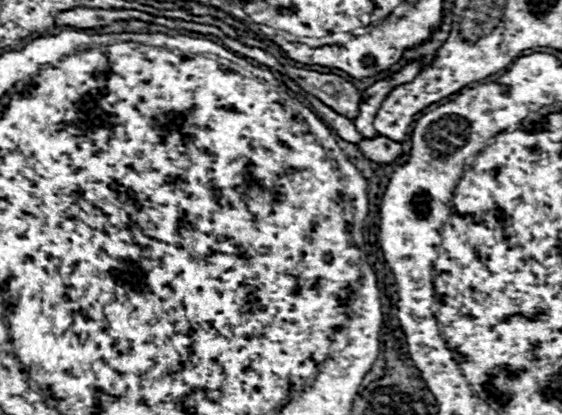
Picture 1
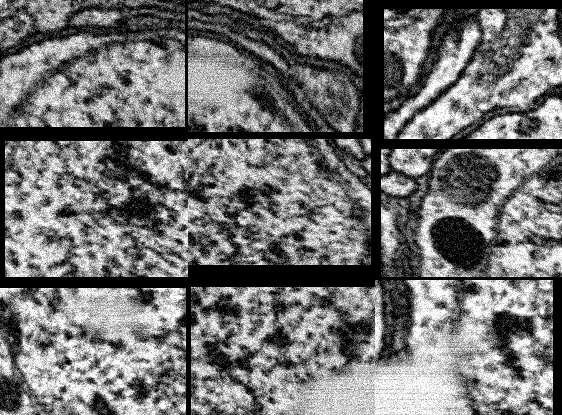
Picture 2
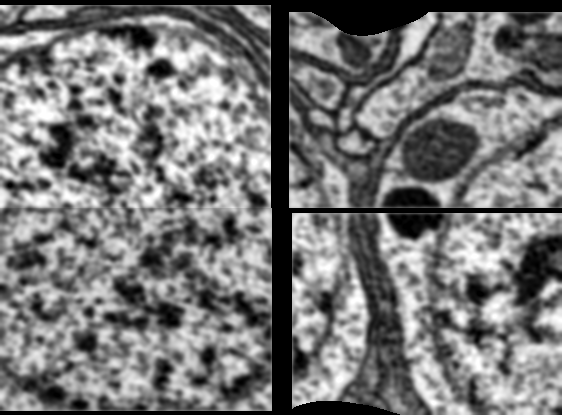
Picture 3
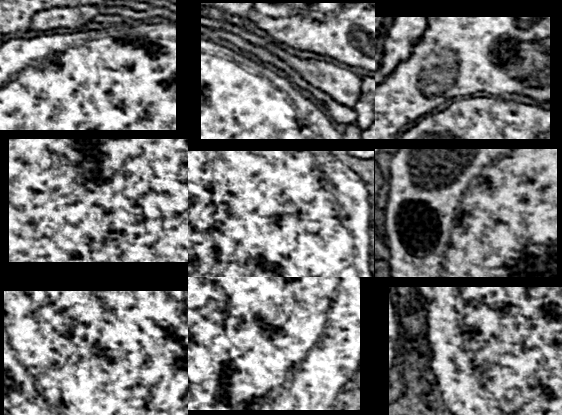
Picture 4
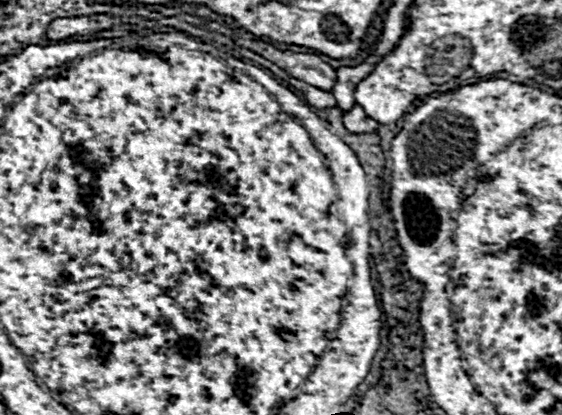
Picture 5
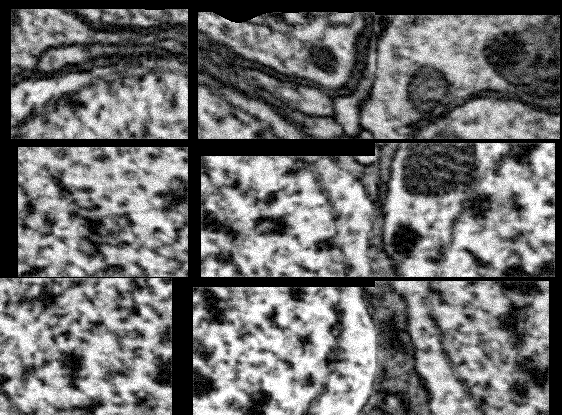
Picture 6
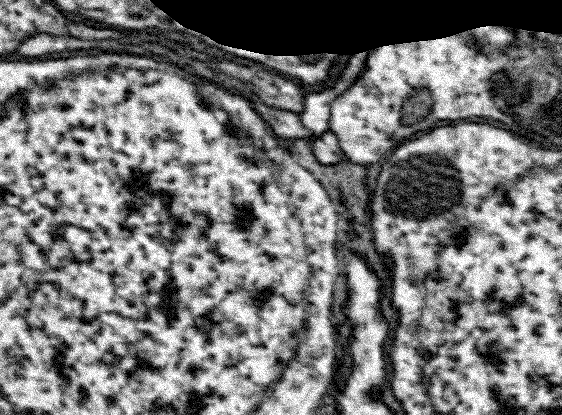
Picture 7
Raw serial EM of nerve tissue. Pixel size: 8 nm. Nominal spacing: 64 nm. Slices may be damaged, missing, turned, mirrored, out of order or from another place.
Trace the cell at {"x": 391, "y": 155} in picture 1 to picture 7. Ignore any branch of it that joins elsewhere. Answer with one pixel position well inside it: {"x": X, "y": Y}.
{"x": 327, "y": 149}

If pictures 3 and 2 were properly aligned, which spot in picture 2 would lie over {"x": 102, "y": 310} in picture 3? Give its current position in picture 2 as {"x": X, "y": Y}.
{"x": 147, "y": 356}

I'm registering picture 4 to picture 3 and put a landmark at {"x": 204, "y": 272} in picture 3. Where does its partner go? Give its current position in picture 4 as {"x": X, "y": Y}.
{"x": 222, "y": 291}

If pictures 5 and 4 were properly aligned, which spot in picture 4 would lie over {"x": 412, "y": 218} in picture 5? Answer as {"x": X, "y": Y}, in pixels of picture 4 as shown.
{"x": 410, "y": 229}

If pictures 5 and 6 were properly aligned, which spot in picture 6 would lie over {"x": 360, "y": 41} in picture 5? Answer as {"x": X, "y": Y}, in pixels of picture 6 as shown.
{"x": 358, "y": 76}

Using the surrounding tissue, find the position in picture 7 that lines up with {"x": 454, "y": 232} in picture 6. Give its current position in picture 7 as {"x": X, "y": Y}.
{"x": 435, "y": 255}

